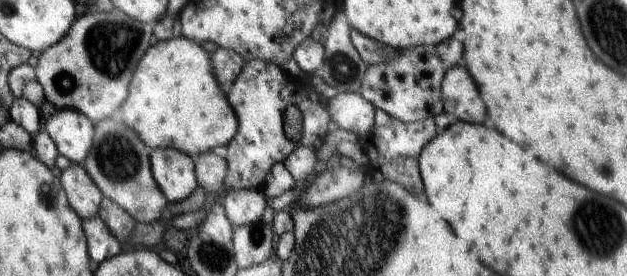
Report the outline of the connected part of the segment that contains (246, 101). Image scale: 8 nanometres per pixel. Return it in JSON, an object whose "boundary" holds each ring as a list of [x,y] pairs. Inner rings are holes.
{"boundary":[[[251,60],[244,64],[238,78],[226,93],[226,98],[238,119],[238,130],[226,145],[224,160],[228,170],[224,187],[227,190],[263,191],[272,165],[283,162],[299,146],[318,150],[324,144],[325,138],[321,137],[321,125],[317,120],[319,117],[313,114],[313,106],[306,101],[301,87],[302,80],[303,78],[293,77],[271,62]],[[293,107],[301,113],[301,133],[297,141],[289,139],[285,133],[285,113]]]}

